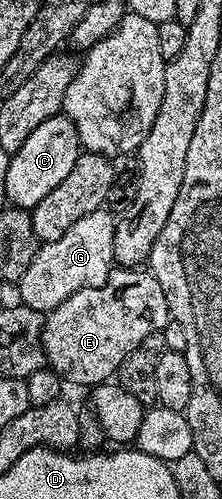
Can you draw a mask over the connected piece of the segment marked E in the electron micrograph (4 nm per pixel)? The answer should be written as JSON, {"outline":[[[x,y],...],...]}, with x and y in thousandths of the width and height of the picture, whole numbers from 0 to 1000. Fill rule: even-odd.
{"outline":[[[518,535],[455,575],[383,575],[194,637],[194,713],[288,766],[423,776],[495,766],[545,727],[604,699],[631,697],[680,665],[730,663],[761,647],[743,583],[671,543],[626,535]]]}

